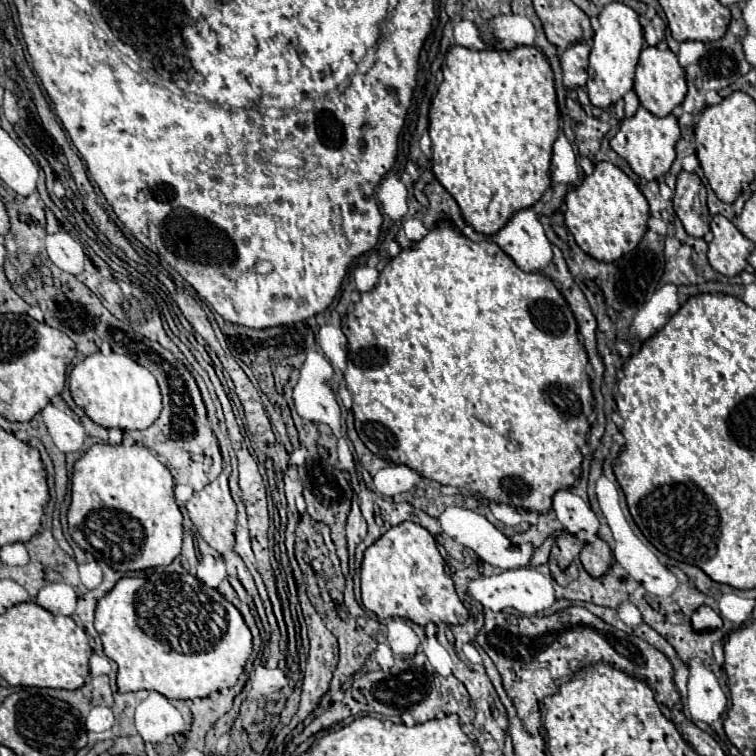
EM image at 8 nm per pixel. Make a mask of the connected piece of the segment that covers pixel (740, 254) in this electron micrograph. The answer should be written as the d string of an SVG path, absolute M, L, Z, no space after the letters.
M723 215L711 217L711 231L715 235L707 253L711 267L727 277L735 277L745 271L753 243Z

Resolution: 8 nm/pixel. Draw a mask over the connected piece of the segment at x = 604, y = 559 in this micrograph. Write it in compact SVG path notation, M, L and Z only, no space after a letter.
M603 539L587 543L581 549L581 563L583 563L585 571L593 577L603 577L609 571L611 561L613 561L613 553Z

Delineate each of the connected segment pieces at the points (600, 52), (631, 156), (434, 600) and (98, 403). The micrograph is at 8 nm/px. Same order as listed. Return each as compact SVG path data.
M609 3L599 15L599 31L593 37L593 47L591 47L591 57L589 57L589 79L587 79L587 93L589 101L595 107L609 107L615 101L619 101L627 91L633 89L633 79L635 79L635 67L639 61L639 53L645 45L643 39L643 29L639 23L639 15L623 5L623 3Z
M639 107L635 111L635 115L631 117L623 117L621 127L617 131L617 135L611 139L611 147L617 155L621 155L631 169L647 181L659 179L661 175L665 175L669 171L669 167L675 161L675 143L679 141L681 131L679 131L679 123L675 119L675 115L665 115L665 117L657 117L653 113L649 113L645 107Z
M411 521L391 527L365 551L361 565L361 599L365 609L373 611L379 619L405 617L421 627L427 623L459 625L469 619L469 611L455 593L449 567L437 551L433 535Z
M93 353L85 361L77 363L69 377L73 401L105 429L147 429L161 413L161 391L157 379L149 369L127 355Z

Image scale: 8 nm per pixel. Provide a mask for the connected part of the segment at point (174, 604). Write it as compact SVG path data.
M153 573L149 577L123 577L117 581L117 585L97 603L95 609L95 629L101 637L101 643L105 647L105 655L109 659L113 659L119 665L119 673L117 673L117 685L121 693L129 693L129 691L157 691L169 699L195 699L195 697L207 697L213 691L219 691L223 687L233 687L239 679L239 675L243 673L243 667L247 663L247 659L253 653L253 645L251 645L251 631L245 625L245 619L241 617L239 609L229 603L217 589L207 587L203 581L199 581L197 577L189 575L189 573Z

